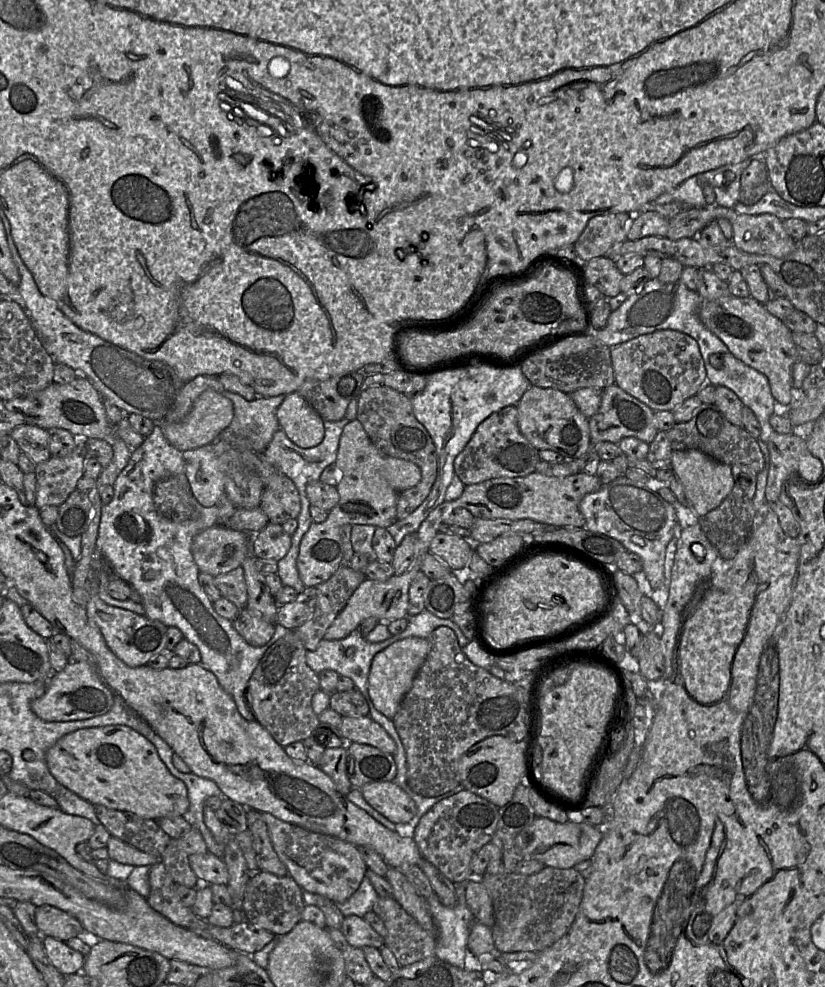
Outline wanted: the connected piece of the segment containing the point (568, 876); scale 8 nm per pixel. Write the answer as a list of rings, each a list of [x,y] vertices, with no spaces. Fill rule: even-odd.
[[[545,867],[531,875],[509,873],[483,875],[478,879],[492,900],[495,921],[491,930],[497,953],[541,952],[552,946],[573,924],[585,886],[584,875],[573,867]]]

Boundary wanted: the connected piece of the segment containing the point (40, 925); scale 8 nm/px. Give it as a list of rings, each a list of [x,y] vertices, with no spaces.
[[[51,905],[36,908],[35,923],[40,936],[50,936],[63,942],[77,937],[84,931],[75,917]]]

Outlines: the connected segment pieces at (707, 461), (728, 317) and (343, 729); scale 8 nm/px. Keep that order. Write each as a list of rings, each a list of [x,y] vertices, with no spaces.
[[[673,450],[671,464],[674,475],[683,485],[689,506],[699,517],[717,508],[735,484],[731,465],[718,462],[699,450]]]
[[[732,294],[713,301],[703,301],[698,315],[702,323],[714,333],[739,360],[764,374],[774,399],[787,405],[792,400],[792,366],[798,361],[793,332],[782,320],[773,316],[753,297],[737,297]]]
[[[370,716],[343,717],[339,730],[347,743],[371,745],[392,755],[396,752],[394,740]]]

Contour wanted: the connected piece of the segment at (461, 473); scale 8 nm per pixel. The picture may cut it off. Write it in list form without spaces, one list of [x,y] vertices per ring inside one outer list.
[[[506,406],[482,421],[454,460],[455,474],[465,484],[477,484],[498,477],[523,477],[535,471],[541,460],[537,450],[520,432],[516,406]]]

